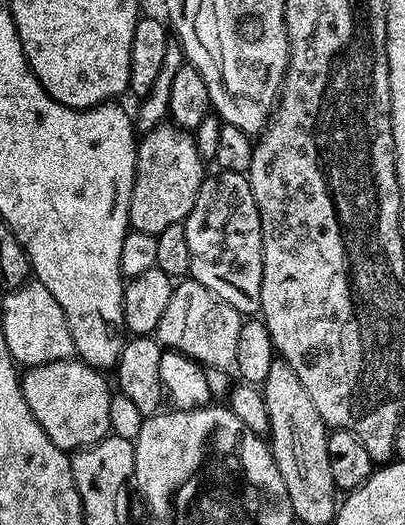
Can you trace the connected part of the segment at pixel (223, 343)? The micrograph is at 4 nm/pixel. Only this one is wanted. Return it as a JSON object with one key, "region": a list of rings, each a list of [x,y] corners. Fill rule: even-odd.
{"region":[[[183,280],[176,285],[169,308],[165,308],[165,316],[161,316],[157,341],[168,351],[192,358],[204,368],[231,368],[235,364],[243,323],[241,315],[225,304],[221,296],[209,292],[209,288],[197,281]]]}

